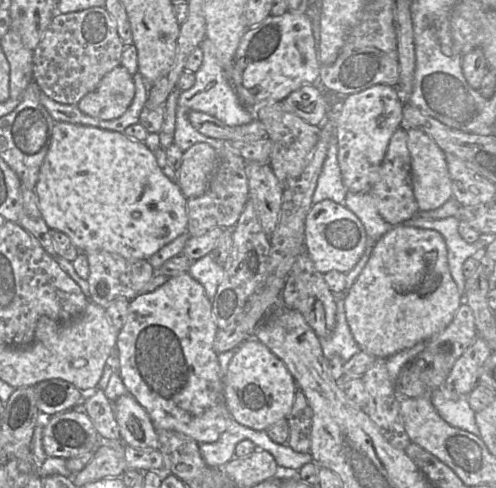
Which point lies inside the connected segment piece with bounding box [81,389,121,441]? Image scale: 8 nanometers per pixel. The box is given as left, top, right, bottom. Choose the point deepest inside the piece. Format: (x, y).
(95, 404)

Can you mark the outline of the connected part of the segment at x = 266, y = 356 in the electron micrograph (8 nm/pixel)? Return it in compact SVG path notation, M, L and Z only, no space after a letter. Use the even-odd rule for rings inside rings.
M256 338L240 344L224 376L224 395L231 416L240 424L257 431L266 431L292 410L296 381L282 360Z

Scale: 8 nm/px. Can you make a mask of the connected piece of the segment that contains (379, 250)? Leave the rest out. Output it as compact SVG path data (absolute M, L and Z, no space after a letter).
M399 224L375 242L367 264L345 295L344 308L360 351L387 359L442 332L453 320L463 300L448 267L447 248L442 235L433 229Z

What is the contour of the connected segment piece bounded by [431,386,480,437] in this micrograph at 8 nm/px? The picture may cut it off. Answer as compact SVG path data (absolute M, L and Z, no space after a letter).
M441 386L432 391L431 402L441 418L449 425L480 436L475 422L476 412L470 407L468 397L459 397L456 400L447 399Z

